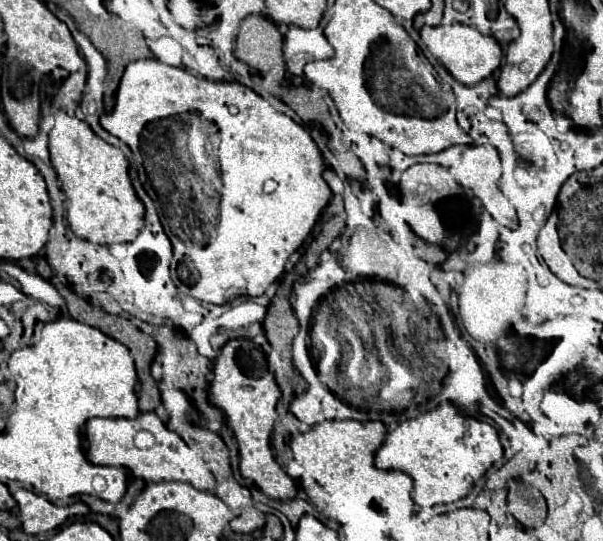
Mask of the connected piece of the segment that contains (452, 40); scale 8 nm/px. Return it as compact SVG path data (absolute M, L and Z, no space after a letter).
M425 24L419 28L419 34L423 38L423 42L427 44L427 48L431 50L433 56L437 56L443 66L449 70L449 74L453 74L459 82L463 84L477 84L483 78L487 78L489 74L493 74L497 70L497 66L501 64L503 58L503 50L501 44L495 36L483 34L479 32L479 28L471 26L471 24Z

